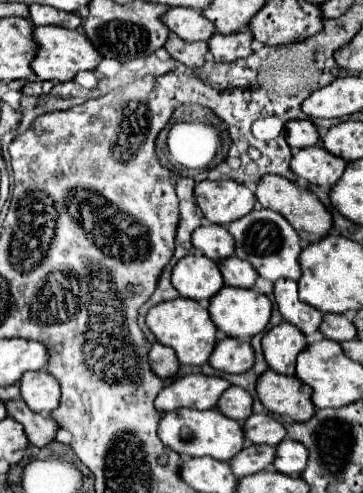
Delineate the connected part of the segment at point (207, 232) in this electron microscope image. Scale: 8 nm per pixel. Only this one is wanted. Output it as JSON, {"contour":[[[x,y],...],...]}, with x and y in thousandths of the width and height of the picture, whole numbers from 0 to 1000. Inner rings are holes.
{"contour":[[[570,454],[532,467],[532,499],[581,527],[614,527],[642,519],[642,479],[620,458]]]}

